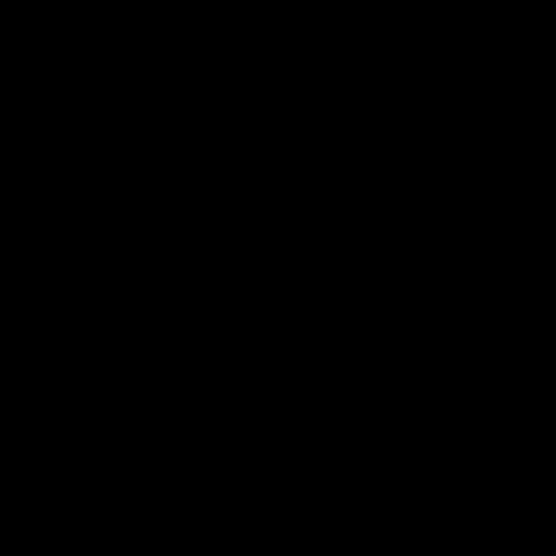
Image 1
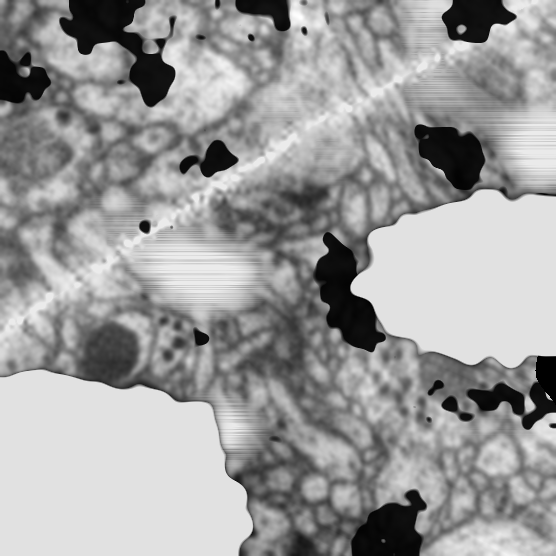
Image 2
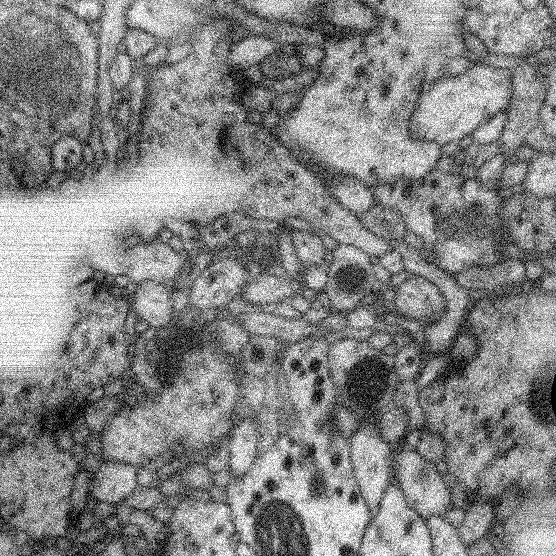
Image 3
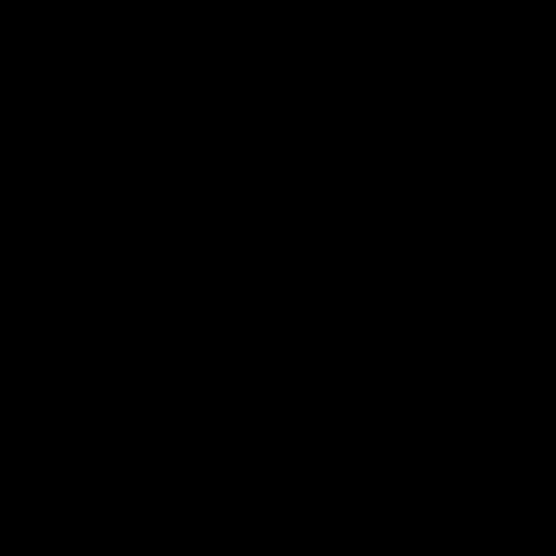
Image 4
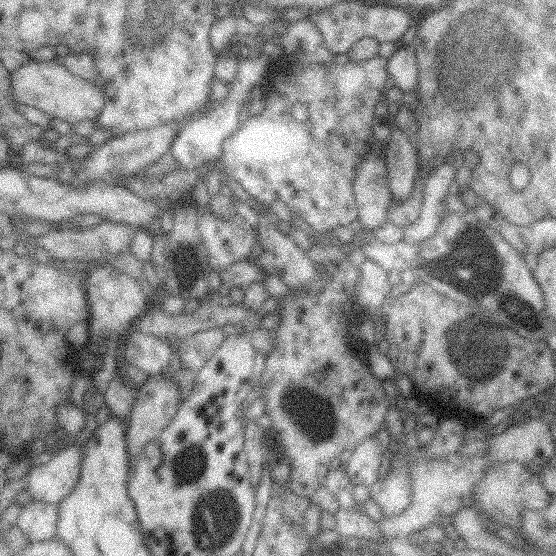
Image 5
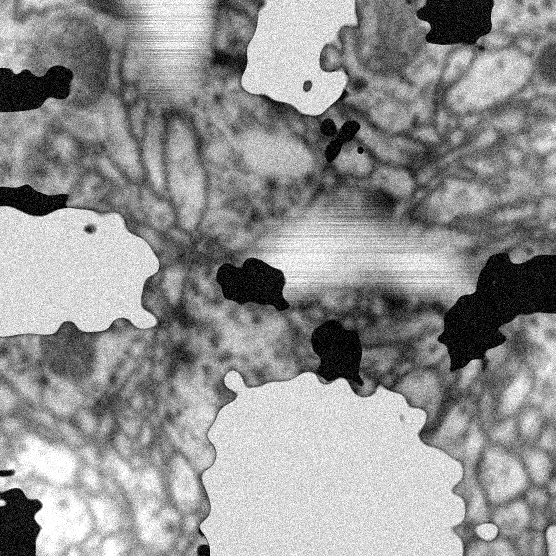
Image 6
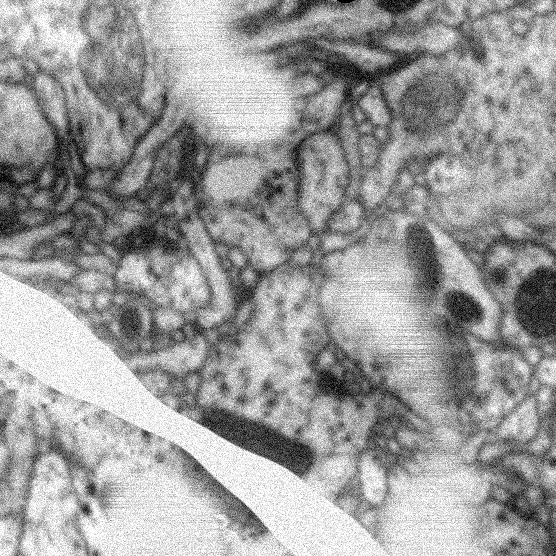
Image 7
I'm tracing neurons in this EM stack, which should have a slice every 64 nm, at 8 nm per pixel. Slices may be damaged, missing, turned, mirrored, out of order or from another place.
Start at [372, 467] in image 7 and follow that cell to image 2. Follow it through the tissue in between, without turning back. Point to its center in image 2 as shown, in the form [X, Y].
[346, 500]

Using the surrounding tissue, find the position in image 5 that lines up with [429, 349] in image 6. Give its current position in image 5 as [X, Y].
[156, 352]

